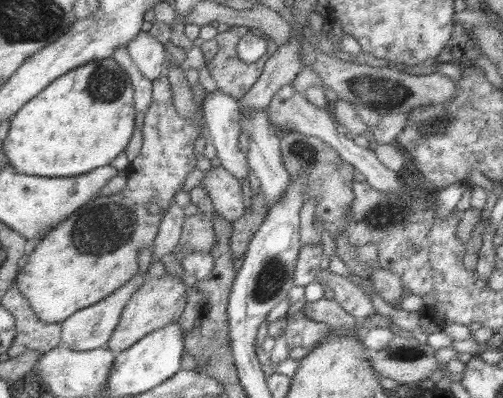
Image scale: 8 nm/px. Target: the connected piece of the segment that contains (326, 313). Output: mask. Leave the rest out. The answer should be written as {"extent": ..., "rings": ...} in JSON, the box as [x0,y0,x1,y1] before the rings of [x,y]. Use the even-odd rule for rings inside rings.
{"extent":[302,298,359,332],"rings":[[[319,298],[318,301],[307,302],[302,308],[306,316],[320,323],[328,323],[331,331],[359,332],[356,318],[350,315],[336,299]]]}

